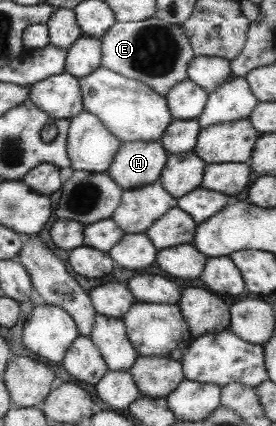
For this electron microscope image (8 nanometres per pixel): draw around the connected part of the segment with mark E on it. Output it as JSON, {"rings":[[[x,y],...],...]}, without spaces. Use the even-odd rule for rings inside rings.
{"rings":[[[156,17],[138,22],[115,22],[100,40],[100,66],[145,84],[160,96],[166,96],[175,84],[187,79],[189,61],[194,57],[181,25],[170,24]]]}

